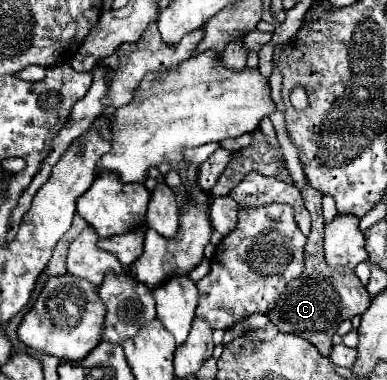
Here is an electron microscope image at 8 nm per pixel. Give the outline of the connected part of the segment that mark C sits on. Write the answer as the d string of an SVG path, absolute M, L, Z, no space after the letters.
M308 183L300 189L306 209L312 215L312 231L308 235L308 243L304 249L304 271L300 277L292 279L288 283L284 295L280 295L276 307L272 311L266 311L266 317L270 323L278 327L280 333L294 333L310 341L320 353L326 353L326 339L332 335L340 319L348 319L352 315L362 315L370 307L370 295L366 287L360 283L360 279L354 275L354 271L336 271L328 267L324 261L324 219L322 219L322 193L310 187Z

